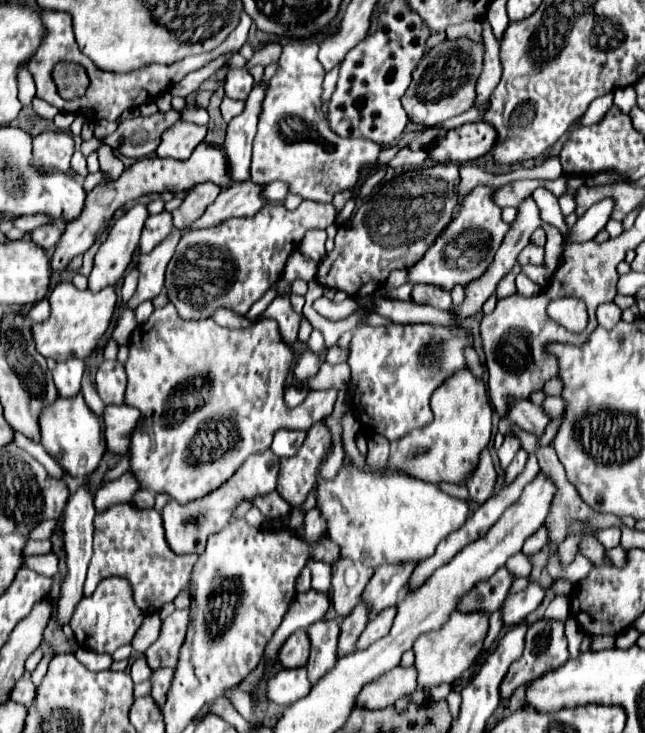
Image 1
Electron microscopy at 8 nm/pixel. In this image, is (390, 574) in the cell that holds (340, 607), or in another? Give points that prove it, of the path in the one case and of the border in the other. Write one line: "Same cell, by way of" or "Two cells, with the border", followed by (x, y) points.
Two cells, with the border (362, 600), (365, 587), (375, 574), (375, 570)

